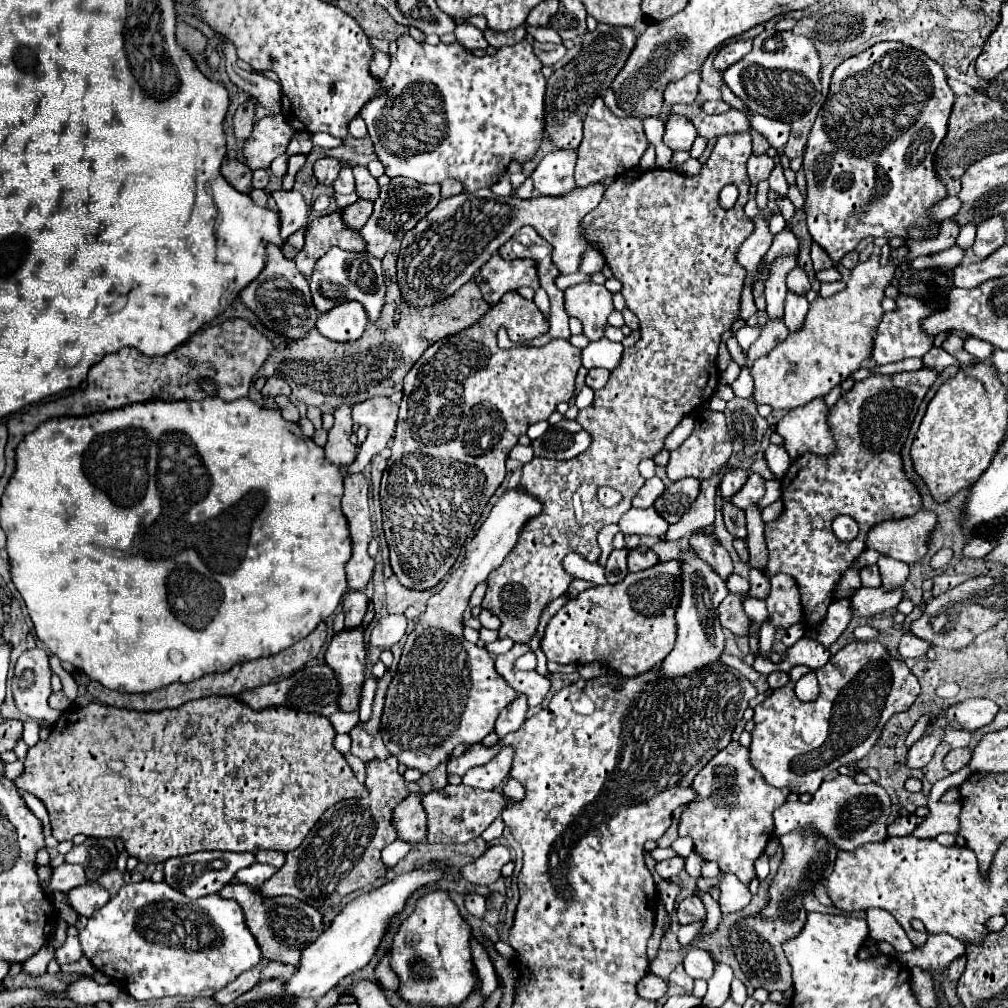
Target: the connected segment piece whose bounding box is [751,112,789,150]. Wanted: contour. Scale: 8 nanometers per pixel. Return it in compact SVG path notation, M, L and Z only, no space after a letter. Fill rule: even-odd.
M751 112L751 126L775 148L783 148L787 138L789 138L789 124L787 122L779 122L779 120L771 120L763 114Z

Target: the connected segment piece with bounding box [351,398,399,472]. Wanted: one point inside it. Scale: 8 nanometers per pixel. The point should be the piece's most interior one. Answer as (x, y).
(379, 415)

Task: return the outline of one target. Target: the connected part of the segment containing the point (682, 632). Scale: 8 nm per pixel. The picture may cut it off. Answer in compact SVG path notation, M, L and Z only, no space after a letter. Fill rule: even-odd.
M689 548L687 552L681 552L681 600L677 606L677 642L673 652L665 658L661 664L661 674L667 678L685 676L701 666L711 664L717 660L725 648L725 636L721 630L721 624L717 622L717 606L721 600L729 594L725 580L709 568L707 562L701 562L697 558L695 550Z

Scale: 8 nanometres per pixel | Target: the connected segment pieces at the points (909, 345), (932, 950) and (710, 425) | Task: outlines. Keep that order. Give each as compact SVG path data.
M901 294L899 298L895 298L895 302L897 302L897 310L887 312L881 320L881 326L877 328L875 346L873 346L873 360L877 364L899 362L899 360L905 360L905 358L923 358L931 350L933 340L929 336L925 336L923 330L921 330L921 320L935 312L931 298L923 300L923 298L913 298L913 296Z
M933 934L929 936L923 948L915 948L909 954L899 954L897 958L907 966L921 966L923 970L929 970L939 986L939 972L947 968L963 952L965 944L961 944L951 934Z
M705 410L697 420L695 420L695 430L693 434L671 452L671 460L667 464L667 476L677 482L683 478L709 478L711 474L715 474L731 456L731 436L725 424L725 416L723 412L713 412L713 410Z

